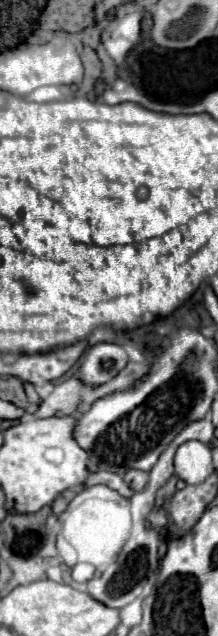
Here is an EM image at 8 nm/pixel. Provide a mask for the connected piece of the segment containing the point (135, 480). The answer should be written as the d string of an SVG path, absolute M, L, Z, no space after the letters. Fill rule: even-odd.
M128 470L128 472L124 474L124 480L128 482L128 486L130 486L134 492L140 492L140 490L146 486L146 482L148 482L148 474L146 474L146 472L140 472L140 470Z

